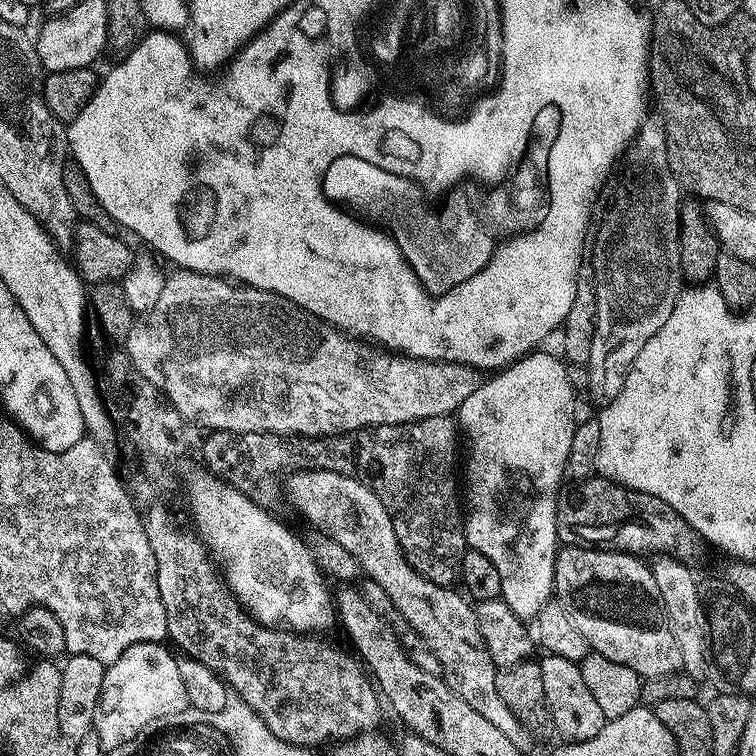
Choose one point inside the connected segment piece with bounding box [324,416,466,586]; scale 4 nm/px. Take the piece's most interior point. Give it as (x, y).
(412, 467)

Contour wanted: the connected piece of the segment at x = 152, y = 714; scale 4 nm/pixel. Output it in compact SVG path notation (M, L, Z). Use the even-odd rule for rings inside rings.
M163 643L135 644L122 654L122 658L118 658L118 662L105 667L102 678L102 694L96 700L96 713L92 723L105 753L130 742L130 738L138 735L150 722L164 720L166 714L189 711L186 686L182 683L182 674L178 674L178 659L175 655L172 656L173 649L171 647L168 647L169 649L164 647L168 646Z

